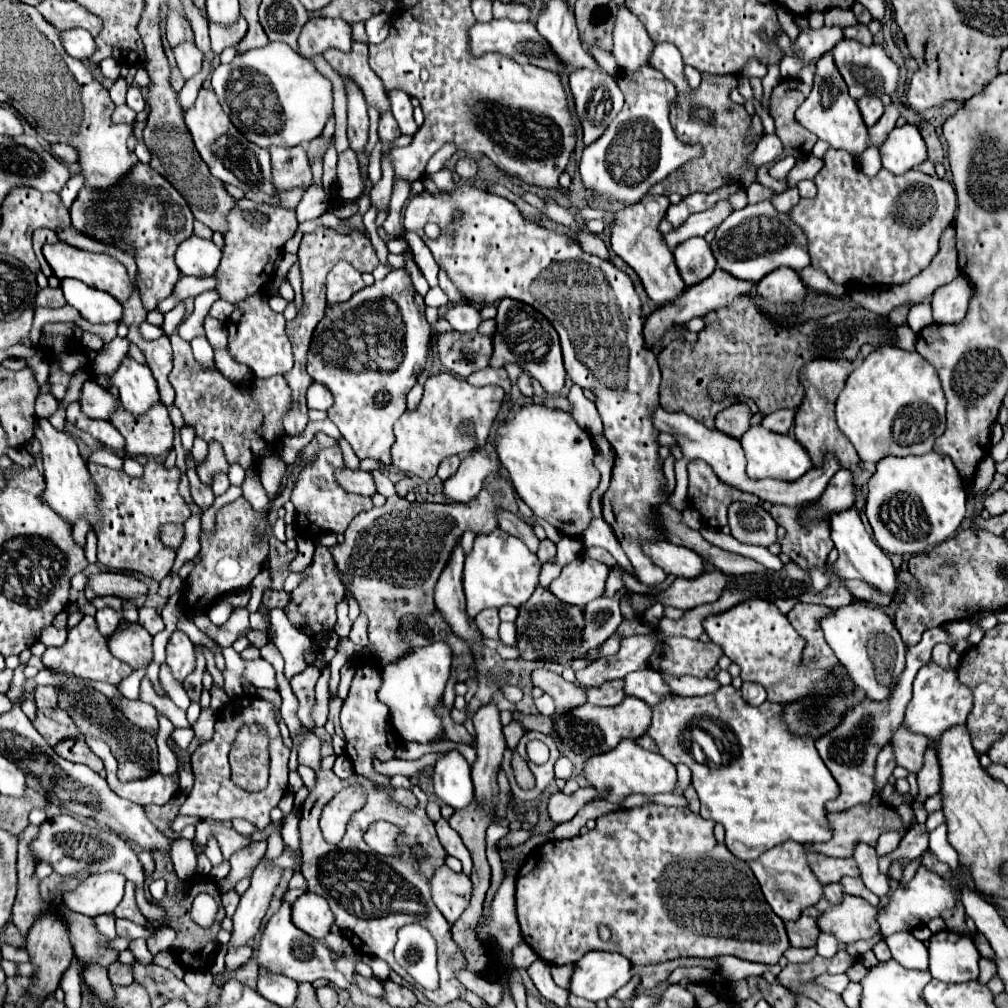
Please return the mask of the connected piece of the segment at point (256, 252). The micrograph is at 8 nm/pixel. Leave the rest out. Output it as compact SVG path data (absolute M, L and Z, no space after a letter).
M238 200L236 208L228 214L230 230L224 234L224 254L220 262L220 280L216 290L220 298L226 302L240 302L250 294L258 294L264 286L274 278L274 260L284 250L284 244L294 236L298 228L296 212L292 208L270 206L270 204L256 204L252 200Z

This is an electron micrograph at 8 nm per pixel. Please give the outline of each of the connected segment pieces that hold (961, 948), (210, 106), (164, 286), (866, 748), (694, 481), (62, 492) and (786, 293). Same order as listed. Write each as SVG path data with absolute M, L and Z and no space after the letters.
M942 930L930 938L930 974L942 982L978 980L980 954L972 936Z
M202 88L198 92L196 102L184 110L184 122L188 130L192 132L192 140L196 144L196 150L200 152L202 160L210 166L212 174L220 178L222 182L230 182L234 186L240 186L244 190L260 188L264 192L272 192L272 180L270 180L270 154L268 150L248 142L244 134L236 130L236 126L230 122L228 114L222 110L222 106L216 100L216 94L208 88Z
M138 162L108 192L82 188L70 206L70 216L72 226L78 232L104 244L126 244L134 248L134 260L138 266L136 286L146 310L154 310L160 300L172 294L180 278L174 252L186 238L190 238L194 216L186 200L164 176L152 172L148 164Z
M932 628L922 634L922 640L914 646L906 648L906 668L900 674L898 684L892 688L890 696L884 702L876 702L870 698L862 698L856 706L852 706L840 724L820 736L816 740L816 750L820 752L820 758L828 766L830 772L834 772L836 782L840 784L840 796L832 802L828 802L828 812L842 812L848 810L856 804L866 804L874 792L876 792L876 782L874 782L874 766L876 766L876 756L878 756L878 746L882 748L892 734L898 730L898 726L904 720L904 708L908 700L912 698L912 680L920 666L924 666L932 658L932 648L938 642L948 642L948 634L942 628Z
M704 460L688 462L688 474L690 474L688 488L690 502L702 514L708 528L726 526L726 510L732 502L740 500L752 505L759 502L757 496L722 482Z
M46 418L36 420L34 438L38 438L40 446L42 446L44 478L46 478L44 500L52 506L52 510L56 510L70 524L74 524L80 516L84 516L90 522L90 526L96 526L98 524L98 506L96 504L98 504L100 496L96 494L96 486L92 484L86 462L82 460L74 438L64 430L56 430Z
M780 268L780 270L774 270L772 274L768 274L766 278L762 278L758 282L756 292L758 292L758 296L762 296L774 304L800 304L806 298L808 288L800 280L798 272Z

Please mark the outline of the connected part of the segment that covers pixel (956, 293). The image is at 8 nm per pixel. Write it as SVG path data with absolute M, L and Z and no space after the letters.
M958 274L950 284L938 288L932 294L932 314L938 324L956 324L966 316L968 304L974 296L972 282Z

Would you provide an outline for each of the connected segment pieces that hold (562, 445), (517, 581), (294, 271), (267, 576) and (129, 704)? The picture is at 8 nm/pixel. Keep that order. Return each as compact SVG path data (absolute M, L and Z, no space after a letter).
M540 404L522 406L516 416L498 428L496 452L510 472L516 494L528 504L534 516L556 526L564 536L580 538L592 522L590 496L600 482L594 466L596 448L586 430L562 410Z
M496 528L492 534L474 540L472 552L464 564L464 592L466 592L466 614L474 618L484 608L500 608L504 604L520 606L532 596L538 586L540 560L532 554L524 542Z
M296 262L290 268L287 275L287 279L294 289L294 292L295 292L294 303L295 303L297 312L299 312L302 308L303 296L302 296L302 280L301 280L301 274L300 274L298 262Z
M262 570L254 580L252 580L252 586L250 586L250 592L252 592L252 598L248 602L248 608L250 612L256 612L258 610L258 604L262 602L262 594L264 590L272 588L272 574L270 570Z
M124 696L108 698L108 702L114 710L120 710L132 724L136 724L144 732L156 736L156 732L158 732L158 712L154 710L154 706L144 704L140 700L128 700Z

